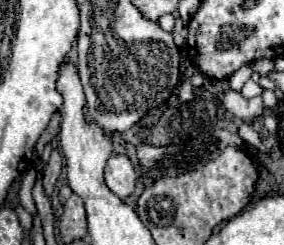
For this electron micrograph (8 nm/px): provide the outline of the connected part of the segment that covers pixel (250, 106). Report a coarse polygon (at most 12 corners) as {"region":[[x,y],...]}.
{"region":[[227,90],[223,106],[243,120],[263,114],[263,98]]}

